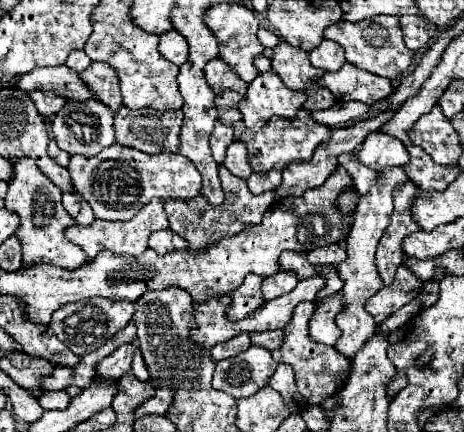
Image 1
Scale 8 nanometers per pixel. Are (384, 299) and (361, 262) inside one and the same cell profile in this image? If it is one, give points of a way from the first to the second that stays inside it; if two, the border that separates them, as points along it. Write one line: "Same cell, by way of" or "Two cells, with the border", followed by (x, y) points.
Two cells, with the border (378, 322), (367, 312), (365, 304), (371, 296), (374, 296), (384, 287)

